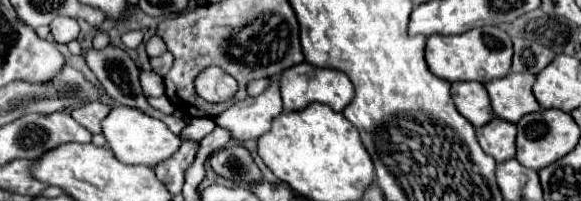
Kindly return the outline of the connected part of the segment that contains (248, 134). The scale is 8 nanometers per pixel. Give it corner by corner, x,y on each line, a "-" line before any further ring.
270,78
268,90
264,94
252,98
244,98
244,102
236,102
232,108
216,116
216,124
228,128
232,136
240,142
250,138
260,138
272,128
274,118
282,114
282,96
278,78

